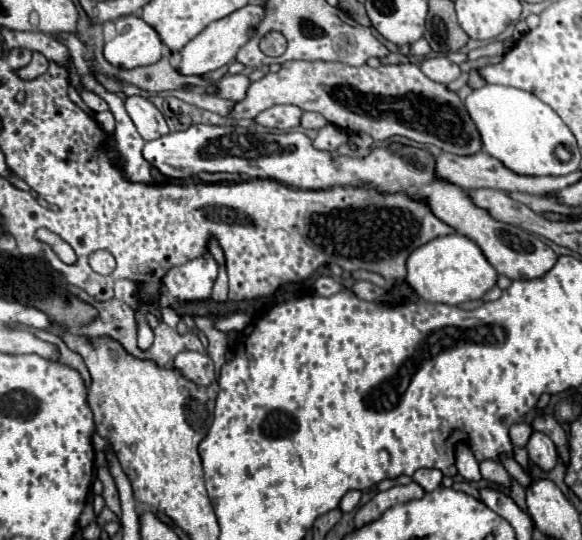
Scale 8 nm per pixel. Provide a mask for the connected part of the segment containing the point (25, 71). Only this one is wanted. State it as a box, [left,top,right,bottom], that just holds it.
[17,52,48,80]

